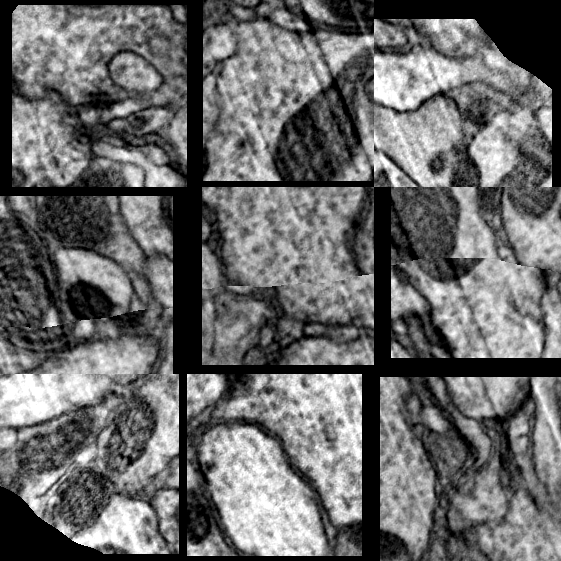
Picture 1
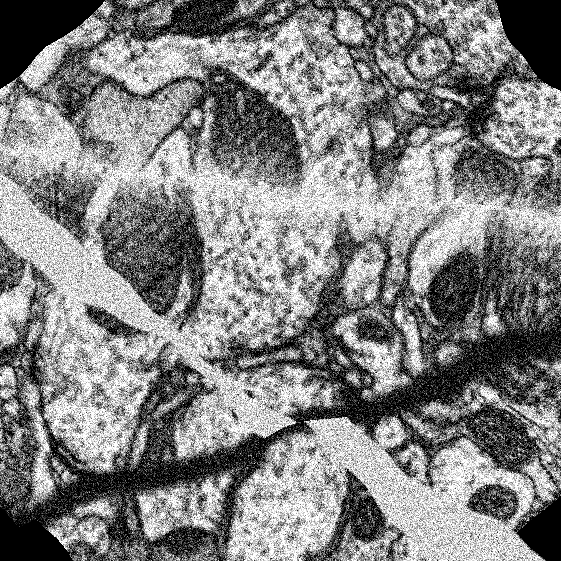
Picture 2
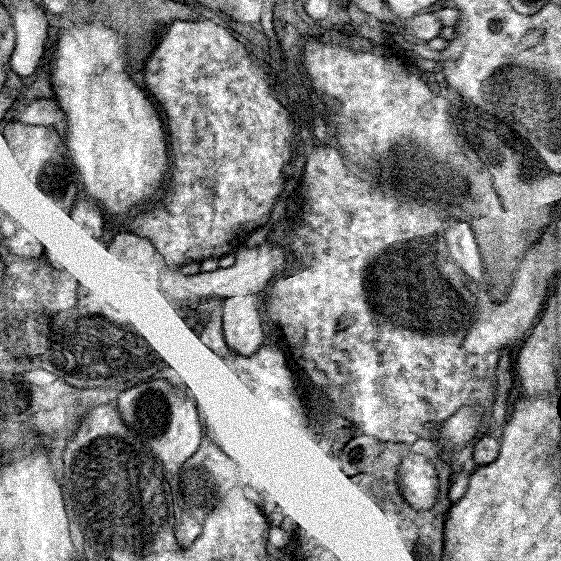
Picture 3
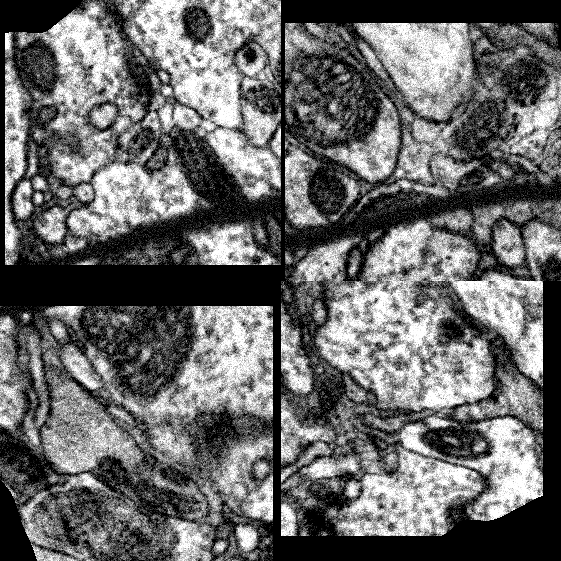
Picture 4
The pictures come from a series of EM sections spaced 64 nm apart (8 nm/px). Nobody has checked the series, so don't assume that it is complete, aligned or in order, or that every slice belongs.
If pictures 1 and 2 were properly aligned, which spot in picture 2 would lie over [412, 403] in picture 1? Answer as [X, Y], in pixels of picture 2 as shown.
[170, 453]

